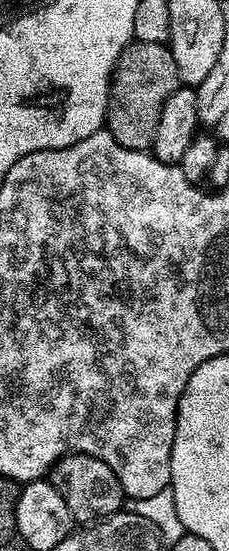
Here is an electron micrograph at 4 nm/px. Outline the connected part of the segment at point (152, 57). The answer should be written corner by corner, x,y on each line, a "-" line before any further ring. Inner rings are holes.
133,40
123,50
123,54
113,67
113,78
109,82
109,105
105,111
105,128
127,150
139,150
140,152
152,149
155,130
159,130
159,118
163,114
163,102
175,94
175,90
181,84
181,75
175,66
173,51
168,44
156,44
155,42
139,42

